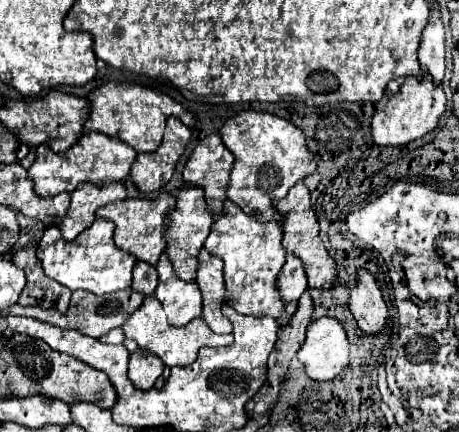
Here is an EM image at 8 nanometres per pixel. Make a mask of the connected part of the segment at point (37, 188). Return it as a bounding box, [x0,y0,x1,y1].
[29,131,137,197]

